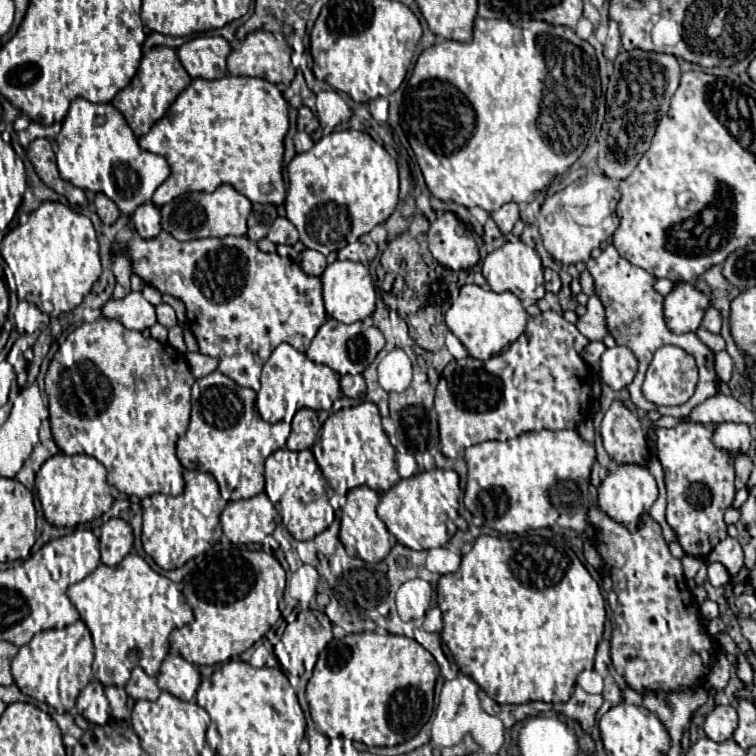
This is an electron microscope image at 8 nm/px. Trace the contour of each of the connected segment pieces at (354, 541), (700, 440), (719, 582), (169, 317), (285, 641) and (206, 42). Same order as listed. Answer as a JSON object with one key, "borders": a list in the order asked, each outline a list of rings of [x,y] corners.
{"borders":[[[[359,486],[359,488],[349,490],[345,504],[341,508],[339,540],[343,542],[343,546],[349,554],[355,552],[365,562],[381,562],[391,550],[391,534],[387,532],[385,524],[379,520],[377,512],[375,512],[377,502],[379,502],[379,494],[375,490],[371,490],[369,486]]],[[[679,424],[675,428],[657,428],[657,458],[665,470],[667,486],[667,524],[679,534],[685,554],[707,556],[725,536],[725,510],[735,498],[735,470],[729,454],[713,450],[709,442],[711,428],[703,424]]],[[[711,562],[709,564],[709,582],[713,586],[725,586],[729,582],[729,574],[727,574],[725,566],[721,566],[719,562]]],[[[157,304],[155,306],[157,310],[157,322],[163,324],[165,328],[173,328],[177,324],[177,318],[175,318],[175,310],[169,306],[169,304]]],[[[301,610],[293,622],[287,624],[285,634],[279,643],[274,646],[274,653],[282,669],[290,674],[309,676],[313,670],[319,652],[333,640],[331,622],[329,618],[319,610]]],[[[197,36],[187,40],[179,50],[177,56],[191,78],[203,80],[217,80],[227,76],[227,56],[231,46],[221,36]]]]}

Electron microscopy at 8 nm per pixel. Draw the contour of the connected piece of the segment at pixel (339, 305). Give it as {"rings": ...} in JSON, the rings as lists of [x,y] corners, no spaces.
{"rings":[[[335,260],[333,264],[327,266],[325,274],[321,276],[323,282],[323,300],[325,300],[325,310],[331,318],[343,322],[343,324],[353,324],[361,322],[367,316],[373,314],[375,302],[377,302],[377,292],[373,278],[369,270],[361,262],[351,262],[351,260]]]}

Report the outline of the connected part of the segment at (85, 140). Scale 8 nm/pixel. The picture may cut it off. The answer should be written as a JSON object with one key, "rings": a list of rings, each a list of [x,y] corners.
{"rings":[[[81,98],[73,100],[63,120],[63,128],[57,136],[57,166],[59,166],[59,174],[63,180],[83,190],[103,192],[107,198],[111,198],[117,204],[123,216],[131,216],[139,206],[151,202],[153,192],[169,178],[169,166],[165,158],[151,154],[139,146],[123,114],[113,104],[91,104]]]}

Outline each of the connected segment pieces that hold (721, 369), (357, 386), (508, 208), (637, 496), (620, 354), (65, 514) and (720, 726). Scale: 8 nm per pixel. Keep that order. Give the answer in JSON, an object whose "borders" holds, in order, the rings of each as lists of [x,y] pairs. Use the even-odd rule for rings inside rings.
{"borders":[[[[719,352],[719,354],[715,354],[715,372],[717,372],[719,380],[729,382],[731,372],[733,372],[733,360],[729,358],[727,352]]],[[[347,374],[343,376],[343,378],[340,378],[340,386],[343,394],[353,399],[363,398],[365,396],[365,390],[367,390],[363,374],[357,374],[355,376]]],[[[509,202],[509,204],[501,206],[497,212],[493,212],[491,218],[495,220],[495,224],[499,226],[499,230],[503,234],[509,234],[513,230],[515,222],[519,220],[519,206],[515,202]]],[[[617,466],[617,470],[609,472],[599,486],[599,510],[603,510],[611,520],[627,526],[629,530],[637,530],[639,518],[655,504],[657,496],[657,482],[645,466]]],[[[627,346],[607,348],[601,356],[601,380],[613,390],[621,390],[631,384],[637,374],[637,358]]],[[[63,452],[55,454],[37,472],[37,494],[43,506],[43,514],[53,526],[73,528],[83,522],[91,522],[105,514],[113,504],[111,486],[107,484],[105,466],[91,456],[67,456]]],[[[715,706],[703,724],[705,734],[715,742],[729,740],[735,728],[737,728],[737,712],[733,706]]]]}

